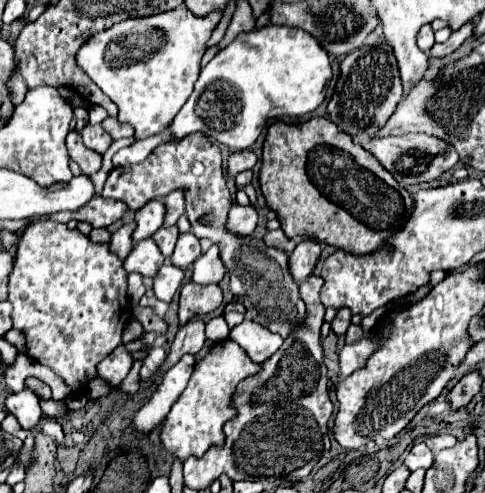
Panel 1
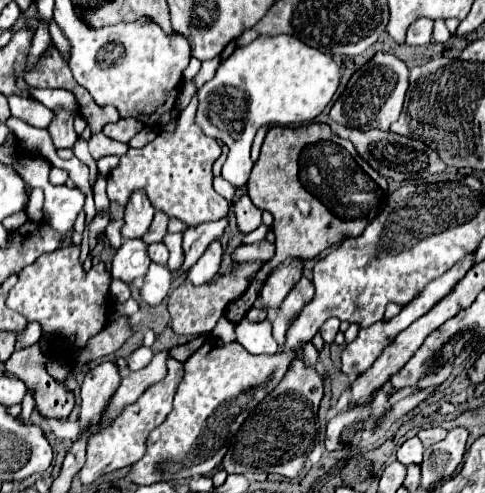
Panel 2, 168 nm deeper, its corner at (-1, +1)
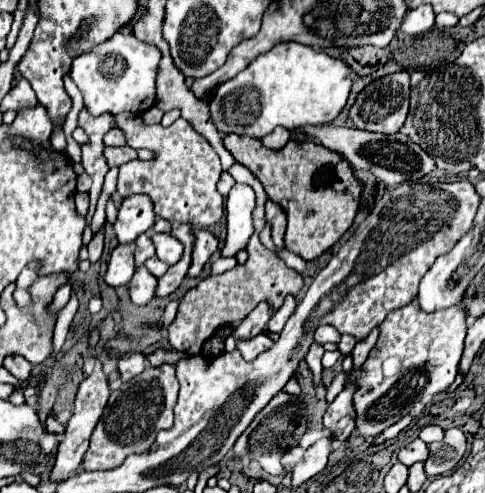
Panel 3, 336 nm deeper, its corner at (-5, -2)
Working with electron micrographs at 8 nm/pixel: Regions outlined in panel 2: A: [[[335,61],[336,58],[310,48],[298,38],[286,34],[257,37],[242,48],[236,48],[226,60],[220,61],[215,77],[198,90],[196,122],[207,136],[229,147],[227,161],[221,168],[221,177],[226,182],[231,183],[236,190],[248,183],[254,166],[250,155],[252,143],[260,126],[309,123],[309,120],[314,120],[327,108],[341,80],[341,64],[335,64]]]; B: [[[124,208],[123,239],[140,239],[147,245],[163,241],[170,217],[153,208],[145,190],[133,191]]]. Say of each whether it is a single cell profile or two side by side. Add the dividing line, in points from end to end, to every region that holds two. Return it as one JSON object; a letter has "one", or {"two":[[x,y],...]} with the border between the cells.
{"A":"one","B":{"two":[[156,211],[148,225],[140,239]]}}

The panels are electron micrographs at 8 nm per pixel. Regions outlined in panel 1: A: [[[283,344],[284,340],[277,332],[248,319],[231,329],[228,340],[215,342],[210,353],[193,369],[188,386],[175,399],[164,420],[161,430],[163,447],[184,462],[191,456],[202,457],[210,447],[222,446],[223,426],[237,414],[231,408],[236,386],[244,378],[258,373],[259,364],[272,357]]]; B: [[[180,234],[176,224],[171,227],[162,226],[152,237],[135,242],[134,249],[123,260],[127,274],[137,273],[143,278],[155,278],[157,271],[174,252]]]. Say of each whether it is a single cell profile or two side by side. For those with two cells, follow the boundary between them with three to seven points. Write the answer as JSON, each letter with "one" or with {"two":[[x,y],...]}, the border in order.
{"A":{"two":[[229,338],[239,344],[249,357],[258,364]]},"B":{"two":[[152,237],[160,253],[166,259]]}}

